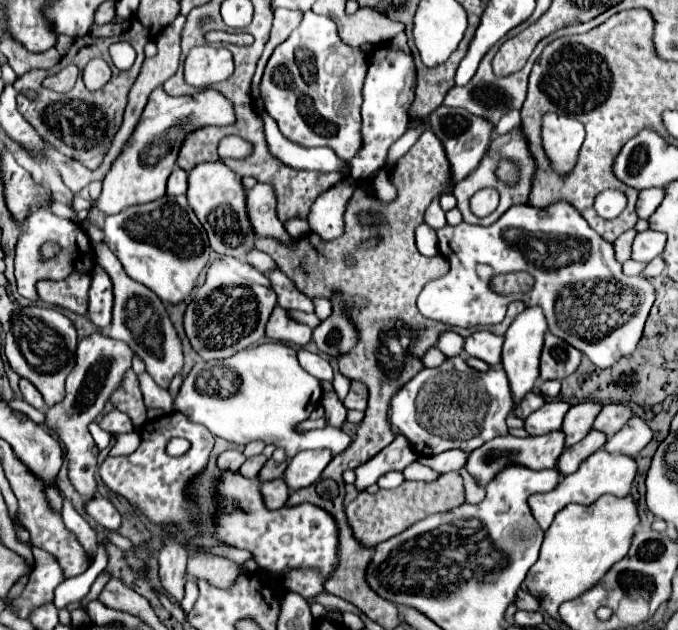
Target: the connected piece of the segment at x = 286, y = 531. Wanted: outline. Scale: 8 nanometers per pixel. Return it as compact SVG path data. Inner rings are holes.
M238 472L222 474L218 486L218 538L228 546L250 550L260 568L280 576L286 590L312 600L324 590L324 578L336 568L338 530L334 518L314 504L268 510L260 498L260 484L258 478L250 480Z

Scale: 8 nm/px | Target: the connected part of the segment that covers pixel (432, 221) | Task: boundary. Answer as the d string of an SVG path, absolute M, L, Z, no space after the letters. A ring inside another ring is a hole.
M436 196L434 200L432 200L432 204L428 206L428 212L426 212L426 224L428 226L432 226L434 230L438 230L438 228L442 228L444 224L446 224L446 218L444 218L444 210L440 208L440 196Z

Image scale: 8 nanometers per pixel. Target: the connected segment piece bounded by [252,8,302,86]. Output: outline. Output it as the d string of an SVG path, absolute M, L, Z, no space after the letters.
M280 8L280 10L274 12L274 24L272 24L270 40L266 42L266 48L264 48L264 52L262 52L262 56L260 56L260 64L258 64L258 68L256 68L256 72L254 72L252 86L258 86L258 84L260 84L264 66L266 66L270 54L274 52L274 48L276 48L278 44L282 44L282 42L290 36L290 32L292 32L300 22L302 22L302 12L298 12L298 10L284 10L284 8Z

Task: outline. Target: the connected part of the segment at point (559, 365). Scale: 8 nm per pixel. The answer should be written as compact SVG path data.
M548 332L540 358L540 378L562 380L580 366L580 358L582 358L580 350Z

